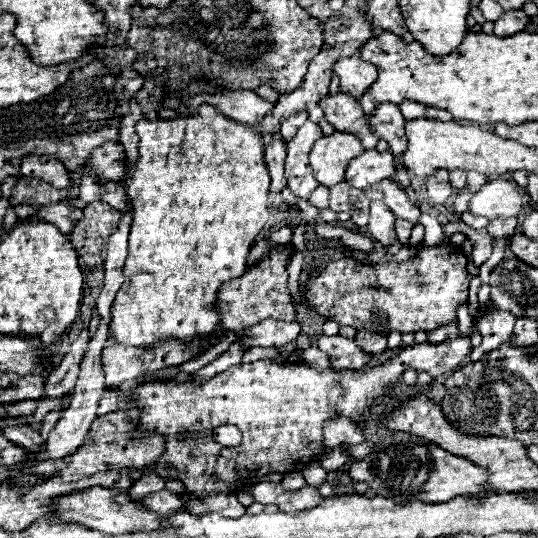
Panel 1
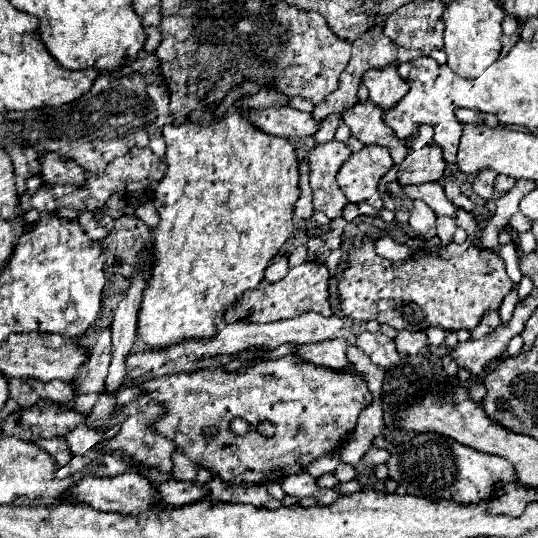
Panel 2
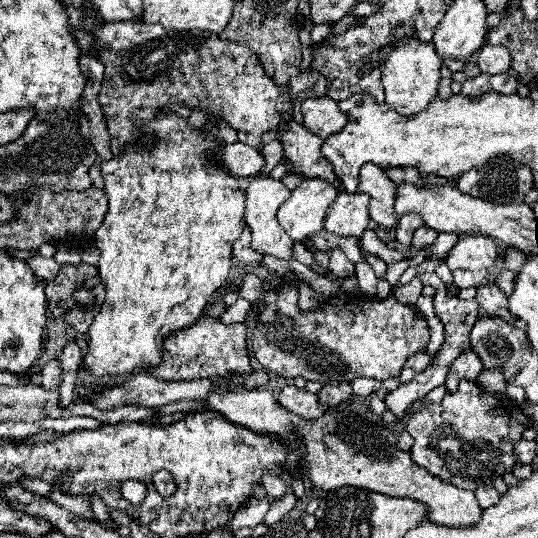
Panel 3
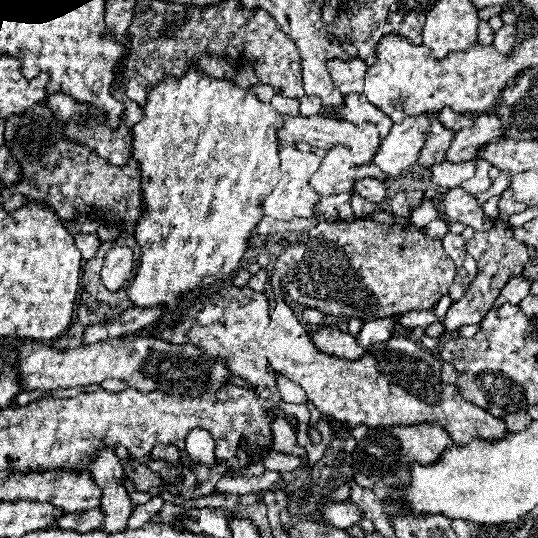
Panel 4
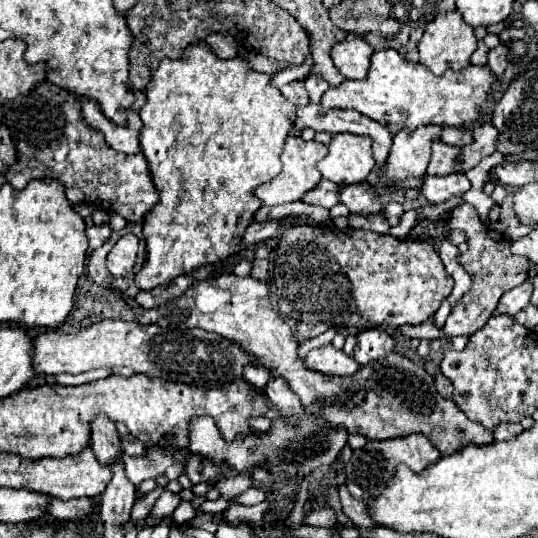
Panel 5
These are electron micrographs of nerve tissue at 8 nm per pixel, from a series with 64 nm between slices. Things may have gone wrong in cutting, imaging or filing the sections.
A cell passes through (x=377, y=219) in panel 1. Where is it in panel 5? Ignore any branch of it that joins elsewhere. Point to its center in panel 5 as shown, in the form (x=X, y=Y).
(x=361, y=199)

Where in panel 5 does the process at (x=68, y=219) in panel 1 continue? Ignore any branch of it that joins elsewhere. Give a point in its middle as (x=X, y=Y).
(x=97, y=235)

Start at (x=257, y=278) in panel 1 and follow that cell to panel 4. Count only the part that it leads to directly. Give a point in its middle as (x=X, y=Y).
(x=397, y=383)

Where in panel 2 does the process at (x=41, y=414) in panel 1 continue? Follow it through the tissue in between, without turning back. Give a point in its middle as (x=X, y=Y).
(x=83, y=404)

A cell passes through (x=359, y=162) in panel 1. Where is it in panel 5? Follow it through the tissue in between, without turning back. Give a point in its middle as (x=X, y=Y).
(x=411, y=153)

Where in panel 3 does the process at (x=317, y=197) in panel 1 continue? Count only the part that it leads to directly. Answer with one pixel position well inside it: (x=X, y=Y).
(x=301, y=254)

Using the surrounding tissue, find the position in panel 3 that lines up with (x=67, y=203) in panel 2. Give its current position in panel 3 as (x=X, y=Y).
(x=7, y=243)

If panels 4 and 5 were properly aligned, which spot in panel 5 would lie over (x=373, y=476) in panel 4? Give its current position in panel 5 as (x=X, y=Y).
(x=369, y=490)

